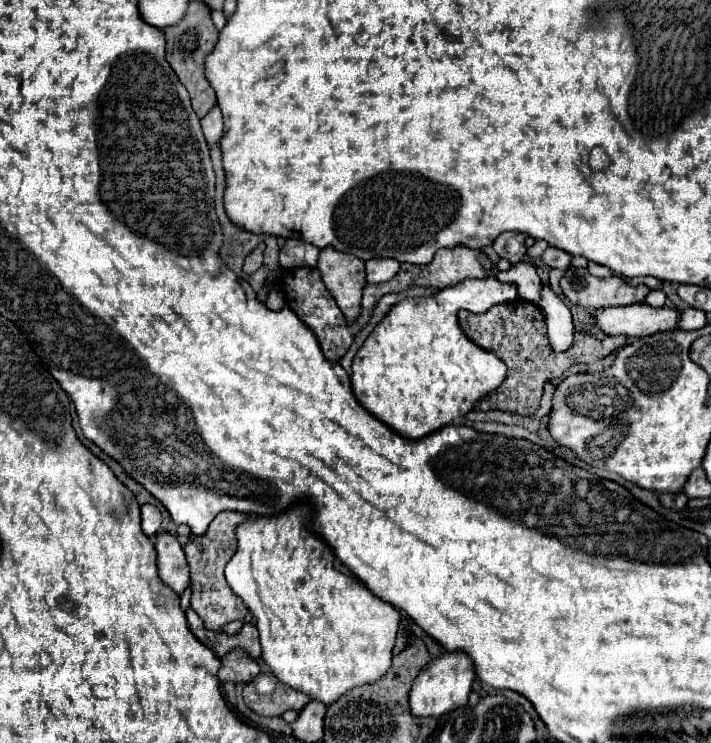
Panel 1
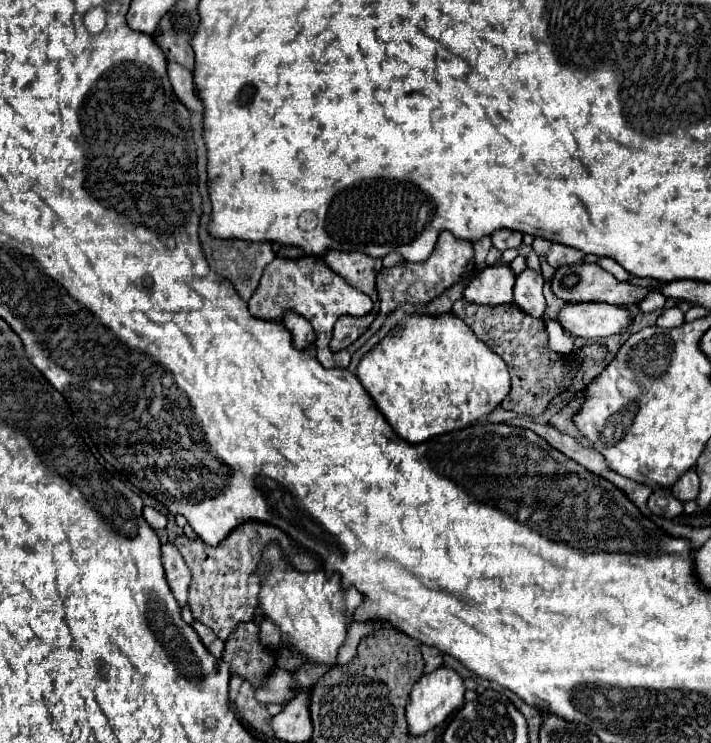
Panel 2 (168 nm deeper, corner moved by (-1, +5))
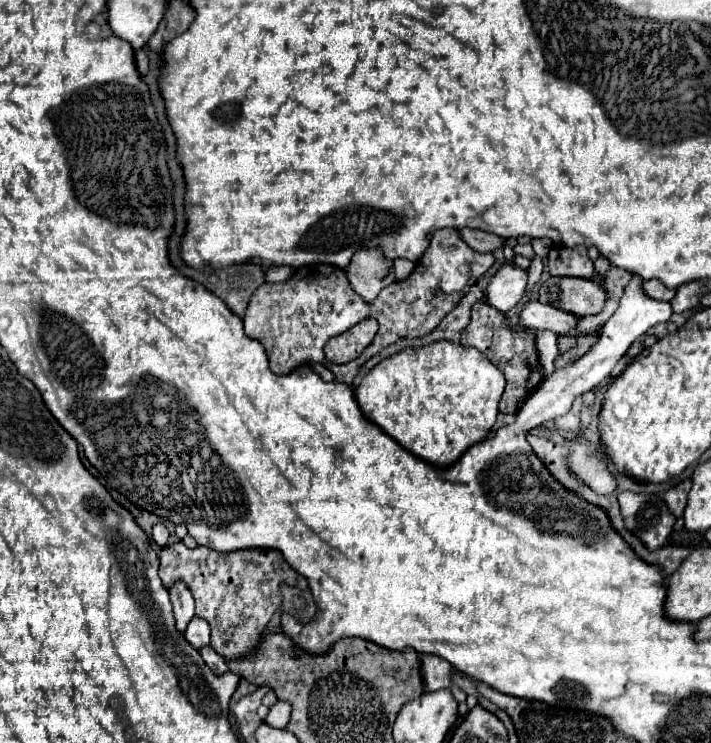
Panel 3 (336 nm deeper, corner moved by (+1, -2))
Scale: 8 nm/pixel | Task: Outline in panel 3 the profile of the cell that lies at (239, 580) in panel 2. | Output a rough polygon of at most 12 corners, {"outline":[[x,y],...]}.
{"outline":[[160,550],[224,658],[246,656],[300,576],[276,550]]}

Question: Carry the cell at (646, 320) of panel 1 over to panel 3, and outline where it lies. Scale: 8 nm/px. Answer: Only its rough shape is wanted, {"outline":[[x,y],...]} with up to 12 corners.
{"outline":[[528,302],[520,322],[530,330],[566,336],[580,318],[554,306]]}

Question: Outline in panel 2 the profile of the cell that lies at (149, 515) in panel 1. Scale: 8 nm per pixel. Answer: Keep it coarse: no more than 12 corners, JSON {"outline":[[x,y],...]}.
{"outline":[[144,507],[144,517],[154,529],[166,527],[166,517],[152,509]]}

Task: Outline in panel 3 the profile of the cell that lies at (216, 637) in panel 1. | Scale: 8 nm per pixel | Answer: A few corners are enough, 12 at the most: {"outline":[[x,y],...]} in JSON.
{"outline":[[202,646],[204,662],[214,674],[228,672],[226,660],[212,650]]}

